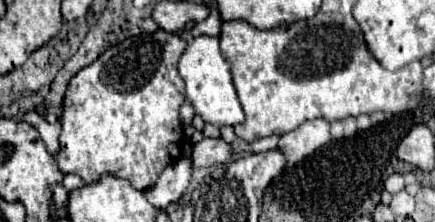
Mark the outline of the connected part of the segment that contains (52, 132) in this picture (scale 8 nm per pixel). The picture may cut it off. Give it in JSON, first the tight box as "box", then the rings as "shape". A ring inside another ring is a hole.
{"box":[23,110,61,156],"shape":[[[27,110],[27,112],[23,114],[23,120],[25,120],[25,122],[31,122],[31,124],[39,130],[39,134],[41,134],[43,142],[47,144],[47,150],[49,150],[53,156],[57,156],[57,152],[59,152],[61,120],[59,120],[57,124],[47,124],[47,122],[45,122],[45,118],[41,118],[35,110]]]}

